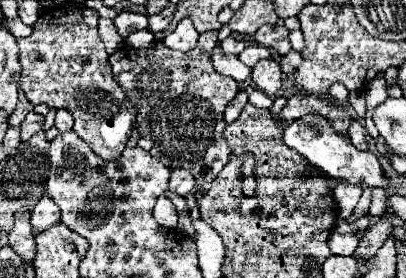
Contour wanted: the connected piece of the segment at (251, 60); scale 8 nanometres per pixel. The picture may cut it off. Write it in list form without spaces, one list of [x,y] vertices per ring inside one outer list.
[[[259,44],[247,46],[247,48],[245,48],[245,52],[243,52],[243,54],[239,54],[239,60],[241,60],[243,64],[247,64],[249,68],[253,68],[253,66],[255,66],[259,60],[263,60],[263,58],[271,58],[271,52],[269,52],[267,48],[259,46]]]

